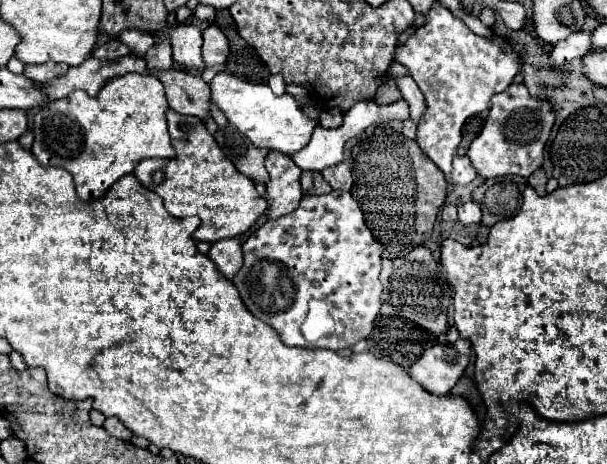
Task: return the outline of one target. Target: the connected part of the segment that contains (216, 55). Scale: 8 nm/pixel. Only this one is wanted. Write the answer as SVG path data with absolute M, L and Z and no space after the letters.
M211 24L205 32L203 32L203 46L201 46L203 54L203 62L205 66L217 66L217 64L225 64L227 56L229 56L229 42L225 38L225 34L219 30L217 24Z

